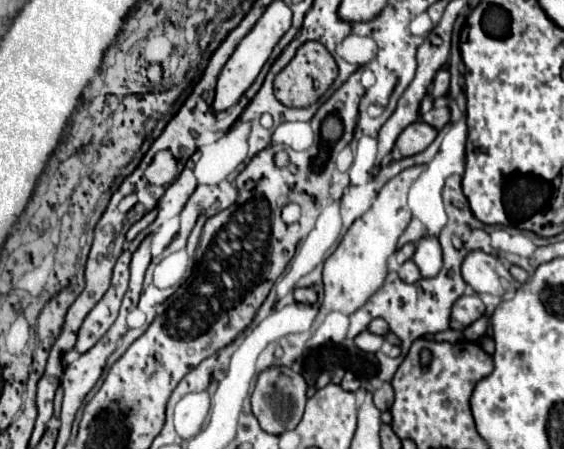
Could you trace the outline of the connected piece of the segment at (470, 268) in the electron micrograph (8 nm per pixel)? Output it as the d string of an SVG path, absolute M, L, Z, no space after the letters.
M471 251L461 265L461 275L477 293L505 295L513 291L513 277L505 265L491 253Z

